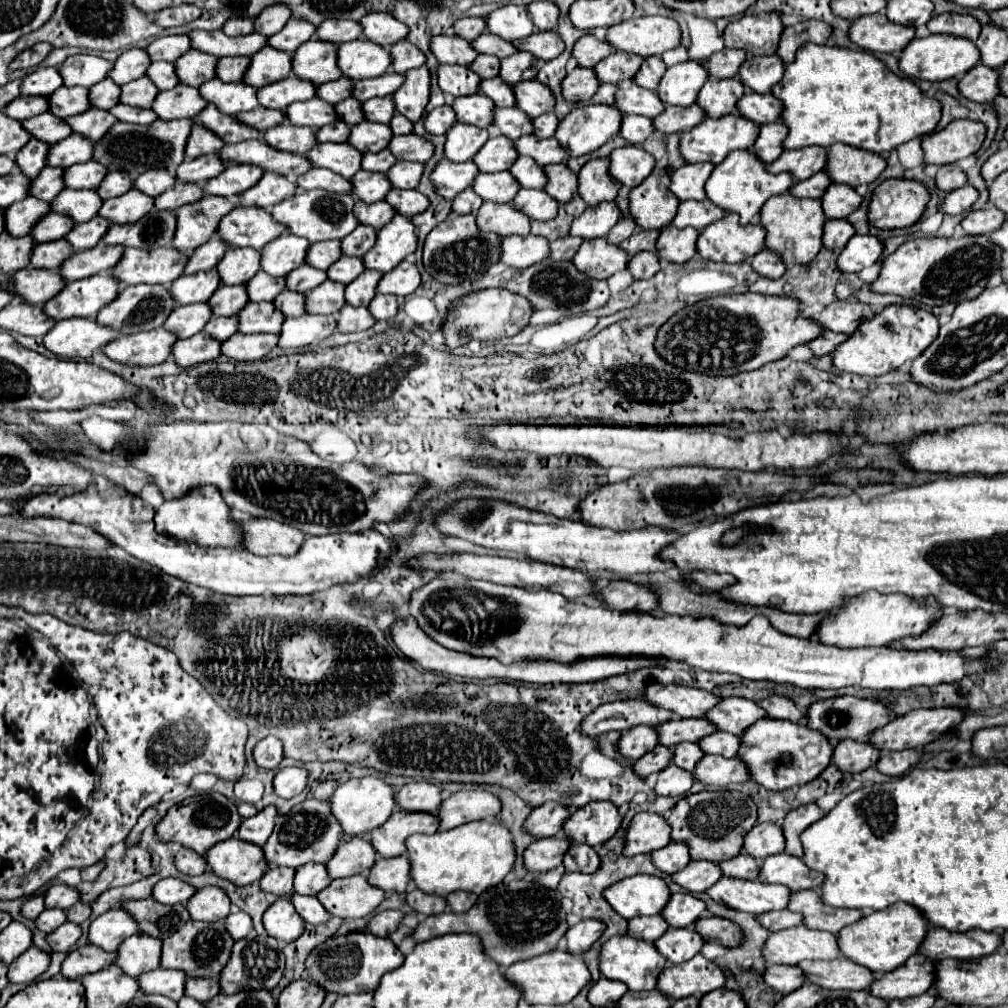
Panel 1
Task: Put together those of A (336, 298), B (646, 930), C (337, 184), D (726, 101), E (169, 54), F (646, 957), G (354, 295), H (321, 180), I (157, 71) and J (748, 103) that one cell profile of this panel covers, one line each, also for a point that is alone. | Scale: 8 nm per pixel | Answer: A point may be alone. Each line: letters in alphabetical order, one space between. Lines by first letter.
A
B
C H
D
E
F
G
I
J

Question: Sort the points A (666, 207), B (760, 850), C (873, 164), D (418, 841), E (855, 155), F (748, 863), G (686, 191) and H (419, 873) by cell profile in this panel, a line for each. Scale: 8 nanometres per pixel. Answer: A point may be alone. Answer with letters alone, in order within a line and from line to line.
A
B
C E
D H
F
G

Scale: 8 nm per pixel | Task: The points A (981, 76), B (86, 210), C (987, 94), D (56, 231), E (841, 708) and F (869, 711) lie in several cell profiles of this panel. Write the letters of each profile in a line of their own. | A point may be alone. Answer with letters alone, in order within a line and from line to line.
A C
B
D
E F

